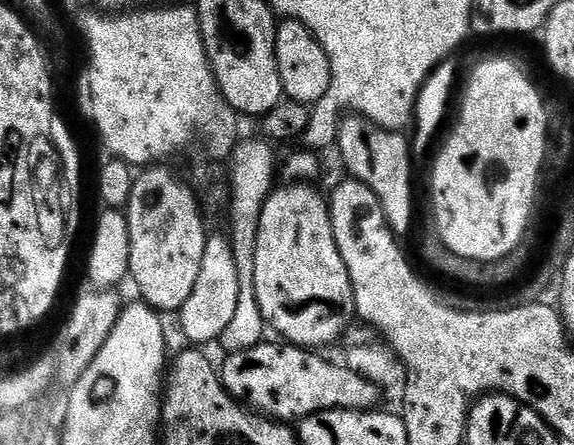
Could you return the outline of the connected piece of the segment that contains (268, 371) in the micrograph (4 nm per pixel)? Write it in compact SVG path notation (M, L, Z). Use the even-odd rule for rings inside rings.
M265 340L260 346L235 352L224 360L219 366L219 377L225 393L250 411L285 424L296 423L321 410L369 410L382 401L375 381L350 369L335 368L309 348L292 344L277 347Z

